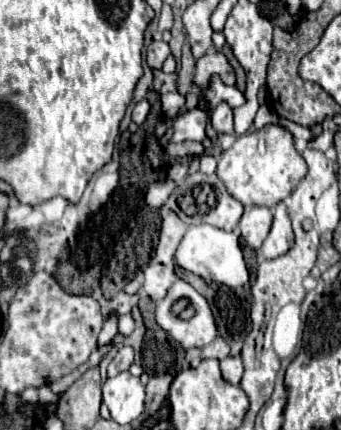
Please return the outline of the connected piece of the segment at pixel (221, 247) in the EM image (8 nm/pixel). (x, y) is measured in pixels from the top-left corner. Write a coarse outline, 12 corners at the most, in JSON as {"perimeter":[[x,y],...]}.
{"perimeter":[[188,227],[176,263],[202,279],[244,287],[240,233]]}

